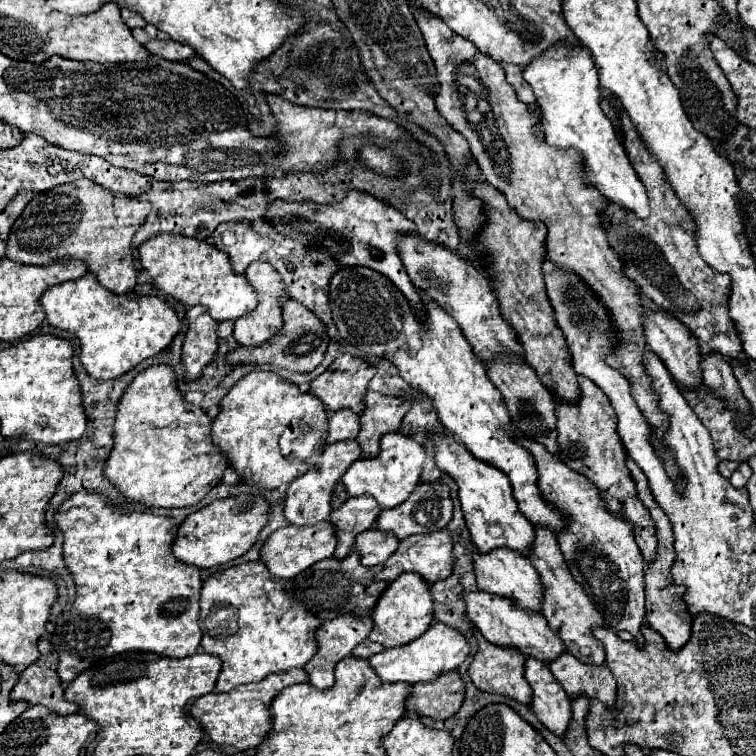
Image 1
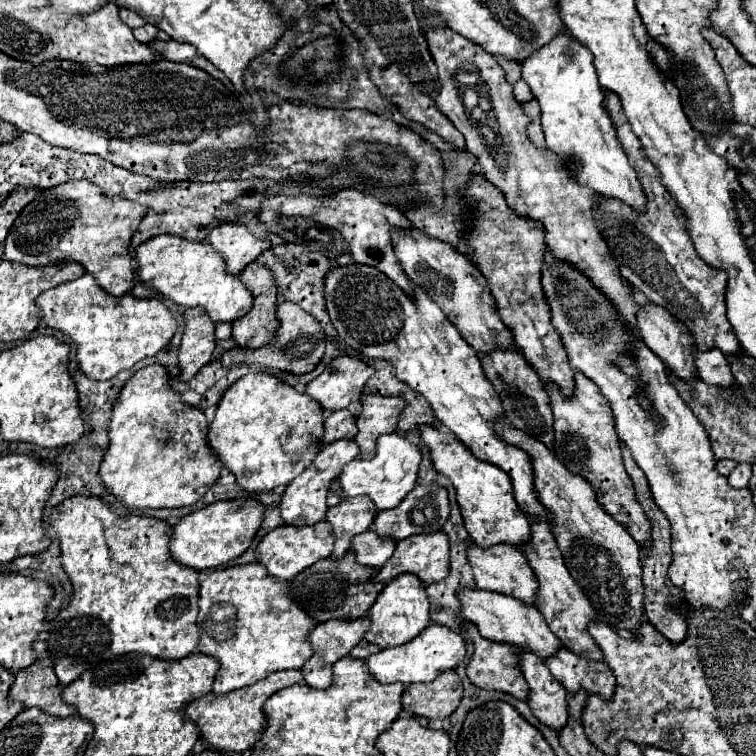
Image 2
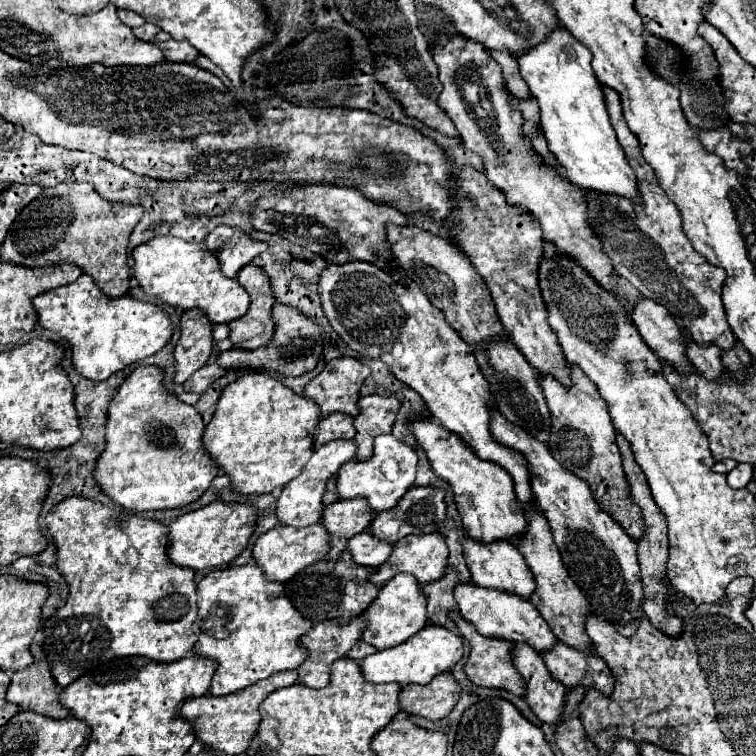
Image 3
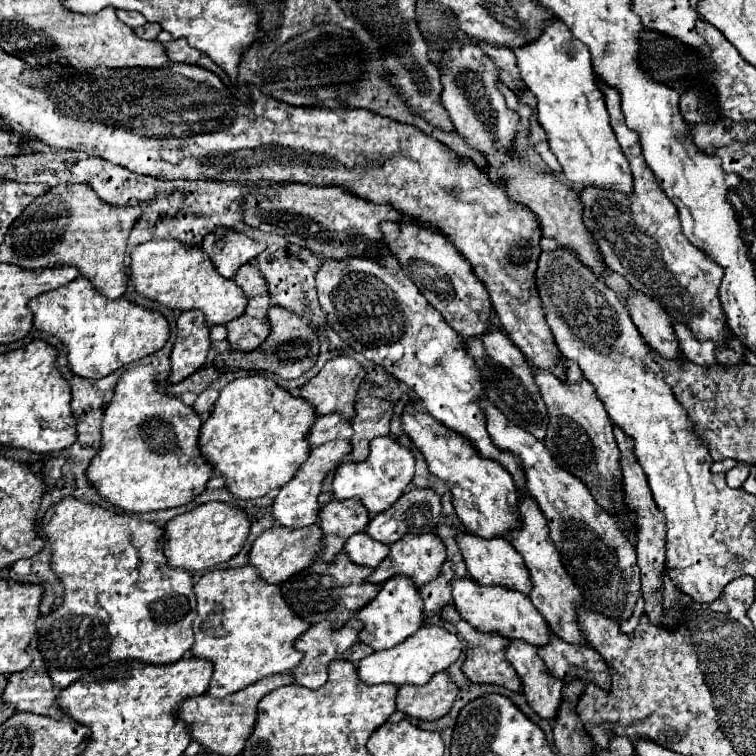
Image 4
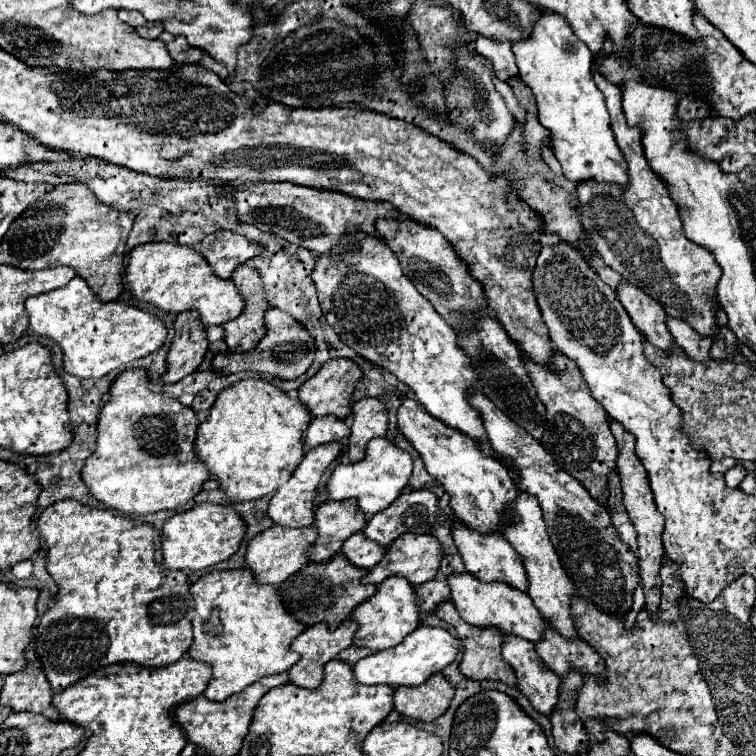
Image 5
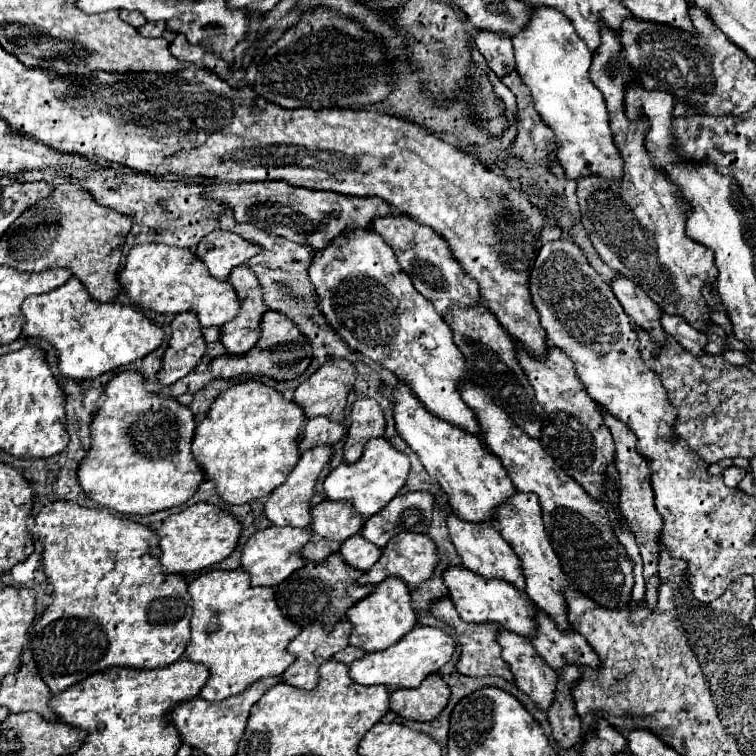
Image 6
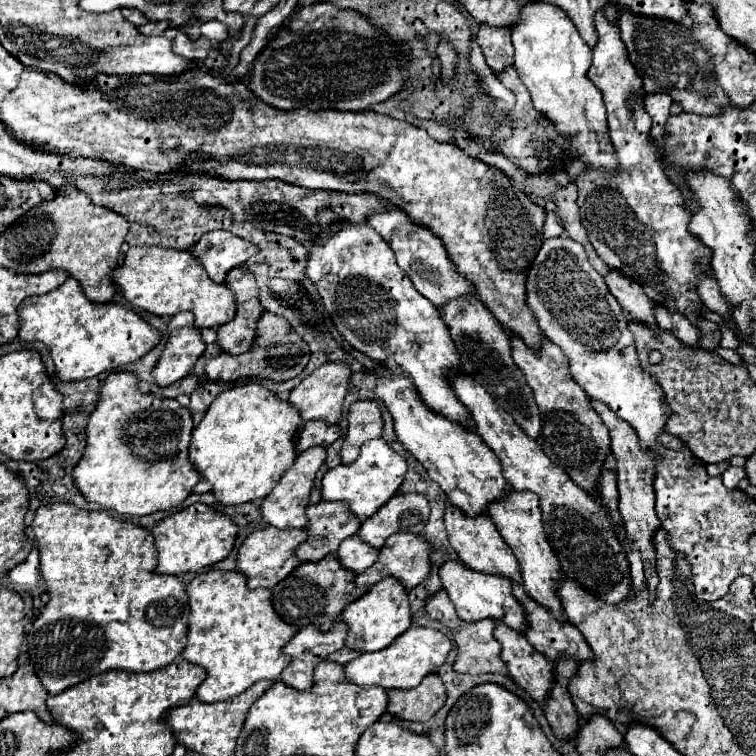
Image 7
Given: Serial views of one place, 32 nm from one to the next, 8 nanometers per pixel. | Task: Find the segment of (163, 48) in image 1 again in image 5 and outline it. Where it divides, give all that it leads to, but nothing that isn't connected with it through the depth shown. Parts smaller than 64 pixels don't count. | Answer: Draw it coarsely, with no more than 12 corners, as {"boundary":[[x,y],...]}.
{"boundary":[[184,36],[168,42],[178,64],[196,64],[204,50],[189,46]]}

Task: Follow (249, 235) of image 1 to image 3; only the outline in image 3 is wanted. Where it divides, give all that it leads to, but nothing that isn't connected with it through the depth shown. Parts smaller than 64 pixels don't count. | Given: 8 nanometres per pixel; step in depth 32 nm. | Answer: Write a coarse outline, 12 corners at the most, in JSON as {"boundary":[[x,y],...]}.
{"boundary":[[238,228],[224,248],[210,246],[222,274],[236,278],[264,246]]}

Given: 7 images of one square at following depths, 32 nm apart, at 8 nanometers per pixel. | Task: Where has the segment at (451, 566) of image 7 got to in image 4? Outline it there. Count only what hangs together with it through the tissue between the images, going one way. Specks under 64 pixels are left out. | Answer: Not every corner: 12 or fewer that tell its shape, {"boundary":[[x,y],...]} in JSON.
{"boundary":[[452,580],[460,616],[482,632],[548,642],[530,598],[506,586]]}

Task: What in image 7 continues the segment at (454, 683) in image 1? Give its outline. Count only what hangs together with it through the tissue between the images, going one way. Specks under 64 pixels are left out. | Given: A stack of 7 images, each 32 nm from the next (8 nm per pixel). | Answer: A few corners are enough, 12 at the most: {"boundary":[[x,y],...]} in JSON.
{"boundary":[[428,674],[412,690],[388,692],[388,712],[426,722],[446,700],[444,684]]}

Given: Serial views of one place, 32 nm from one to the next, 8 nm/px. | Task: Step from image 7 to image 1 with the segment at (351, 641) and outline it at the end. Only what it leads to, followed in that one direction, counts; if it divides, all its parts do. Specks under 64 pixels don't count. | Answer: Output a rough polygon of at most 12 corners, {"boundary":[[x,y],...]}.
{"boundary":[[414,572],[388,584],[368,636],[404,646],[432,622],[428,584]]}

